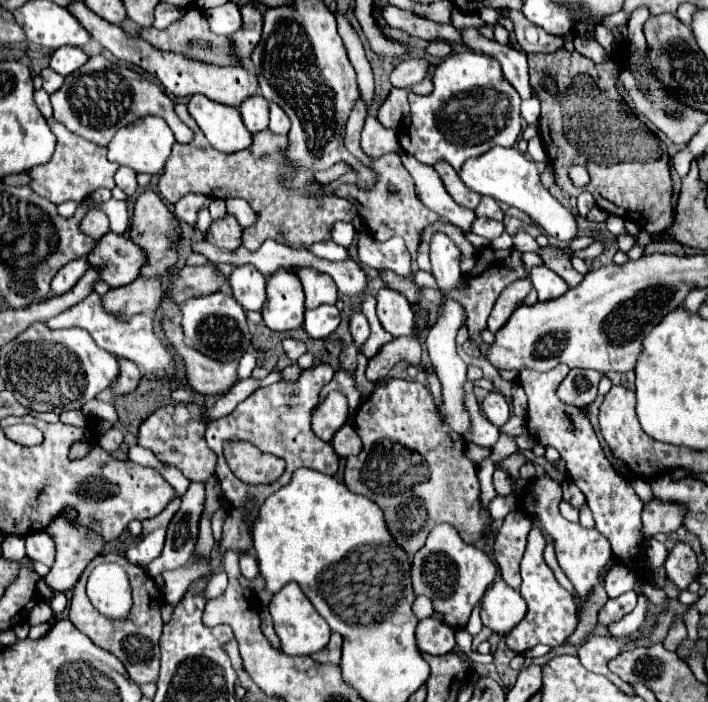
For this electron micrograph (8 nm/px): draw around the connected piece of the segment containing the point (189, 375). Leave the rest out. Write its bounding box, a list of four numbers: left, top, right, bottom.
[161,320,237,396]

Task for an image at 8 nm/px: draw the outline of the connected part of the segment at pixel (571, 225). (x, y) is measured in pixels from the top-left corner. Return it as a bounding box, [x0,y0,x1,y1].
[459,146,577,242]

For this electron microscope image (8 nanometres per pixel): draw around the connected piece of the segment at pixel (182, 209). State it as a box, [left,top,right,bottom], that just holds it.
[175,194,209,224]

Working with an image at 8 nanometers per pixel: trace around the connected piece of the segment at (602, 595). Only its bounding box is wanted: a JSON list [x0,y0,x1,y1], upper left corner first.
[565,584,608,646]

